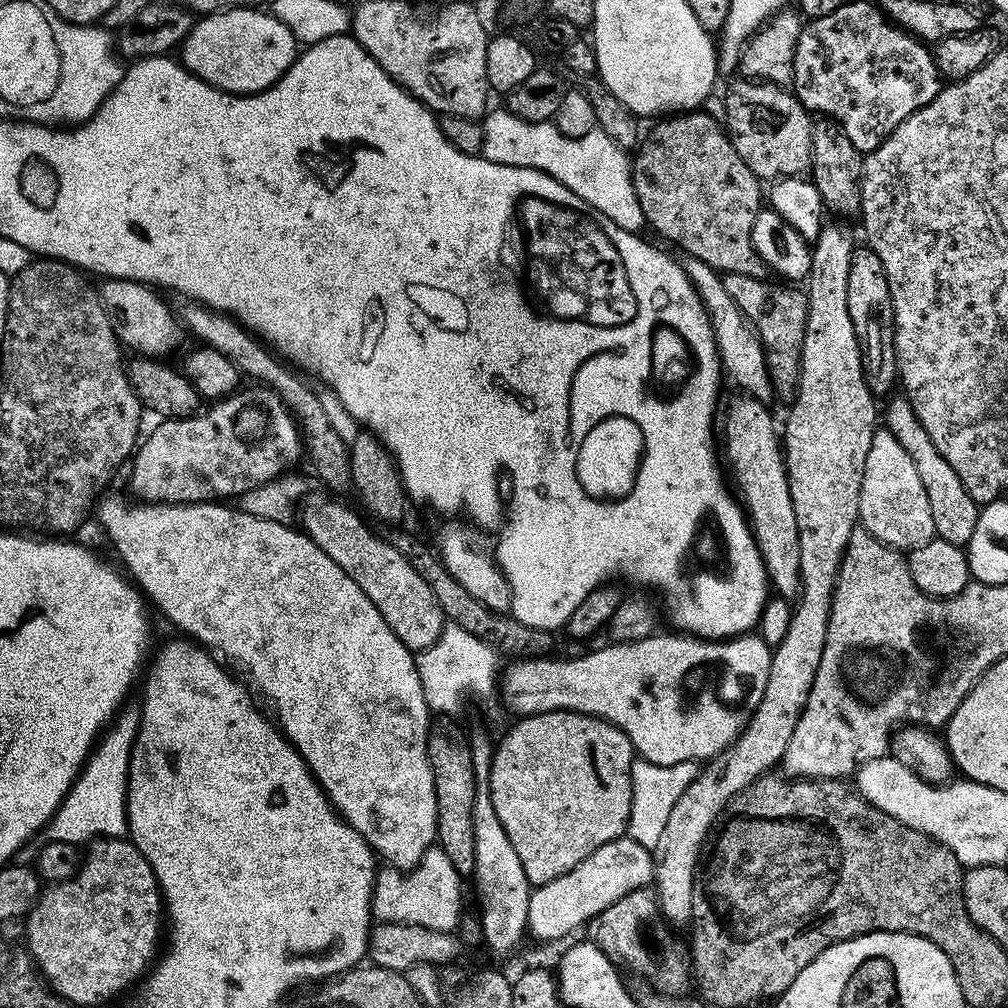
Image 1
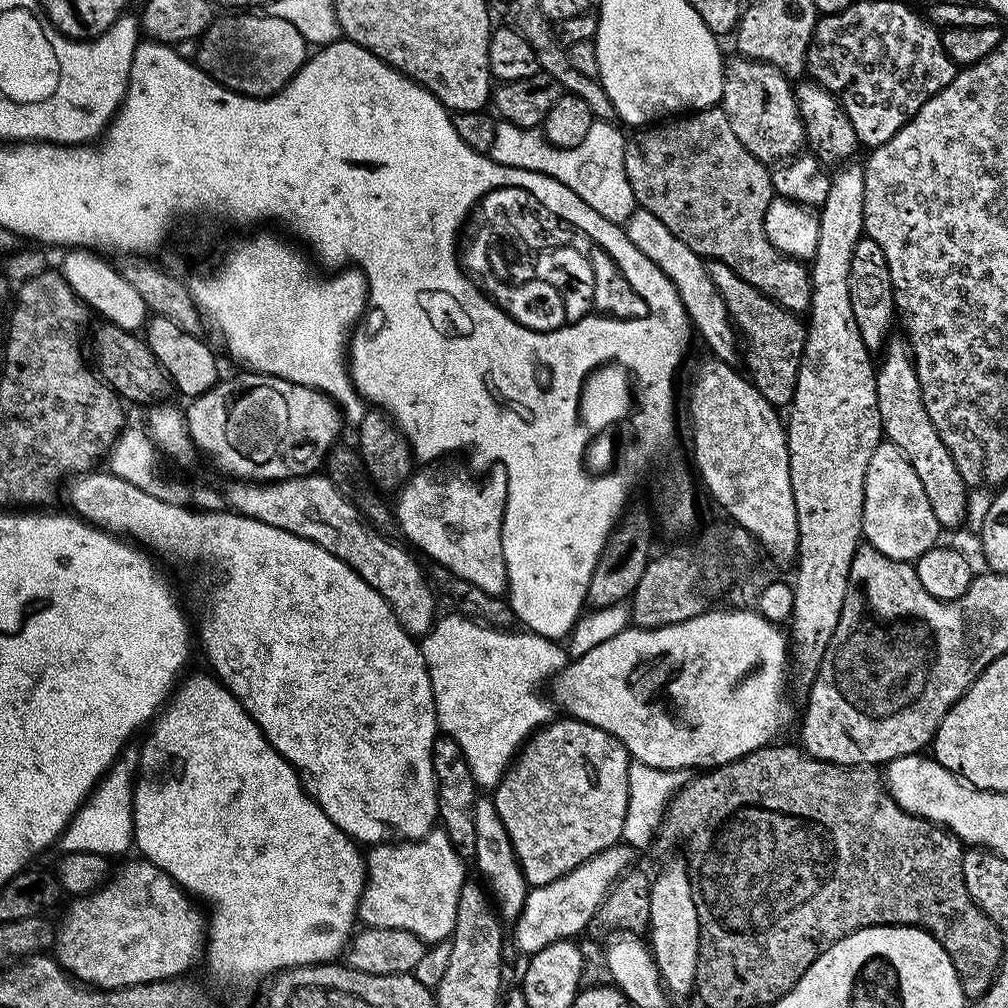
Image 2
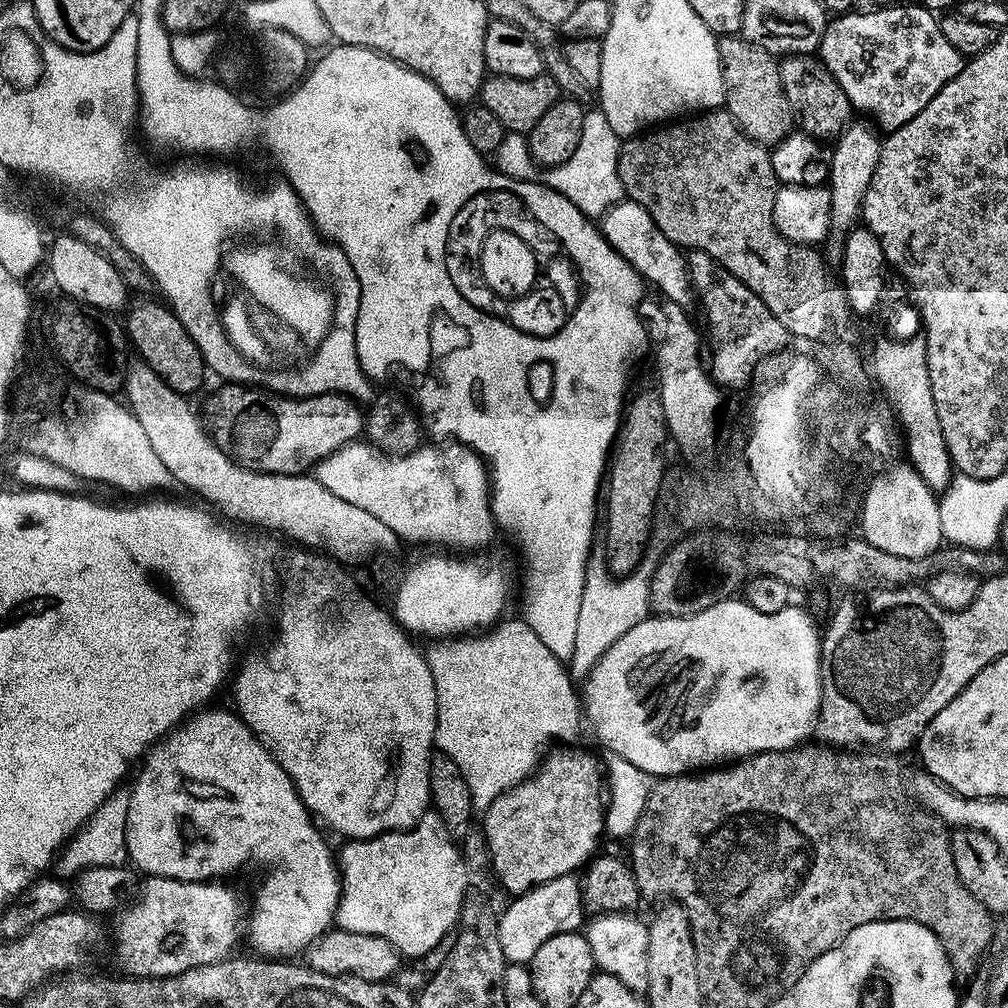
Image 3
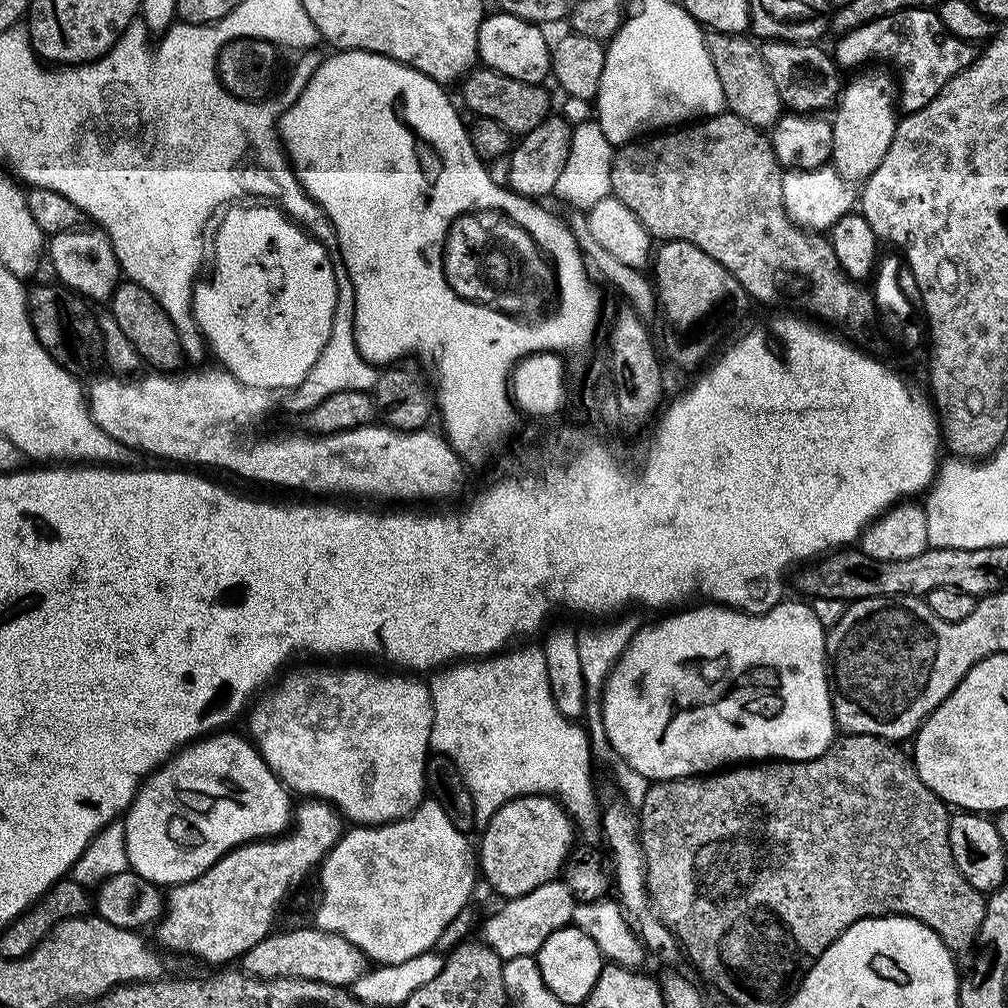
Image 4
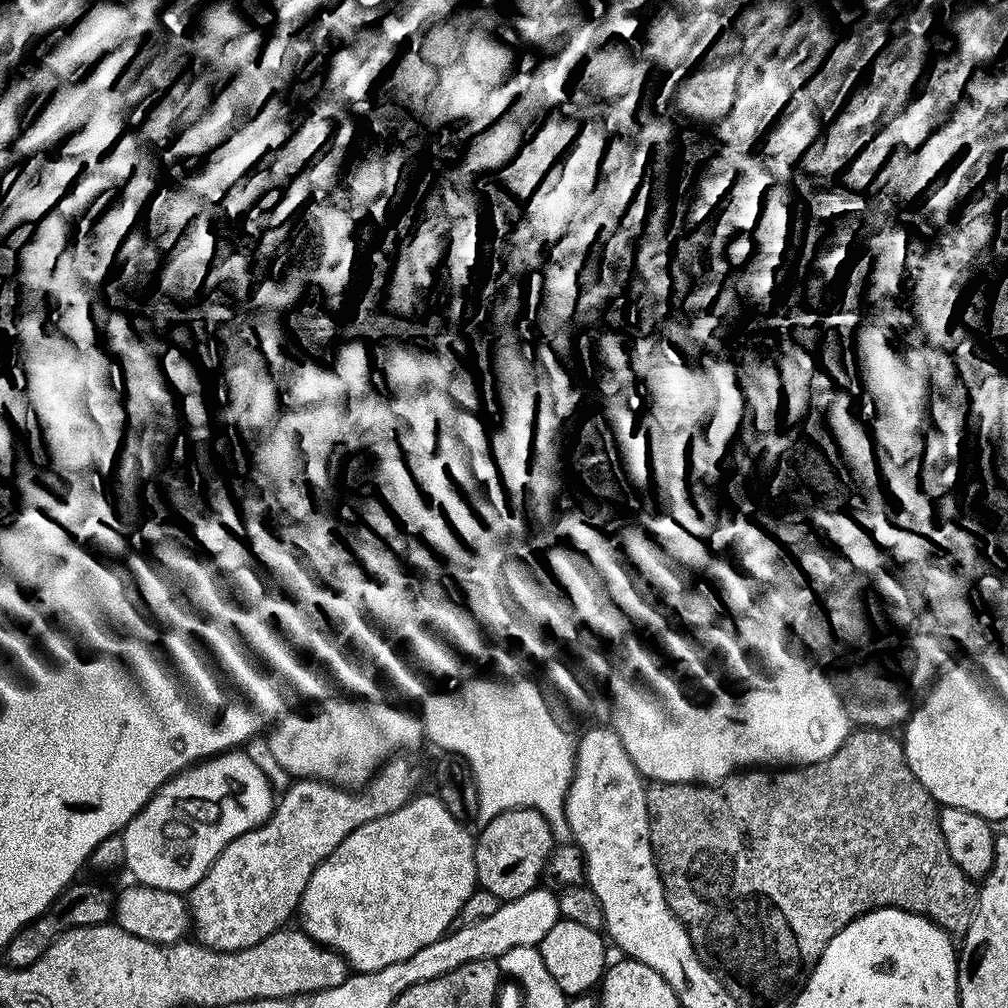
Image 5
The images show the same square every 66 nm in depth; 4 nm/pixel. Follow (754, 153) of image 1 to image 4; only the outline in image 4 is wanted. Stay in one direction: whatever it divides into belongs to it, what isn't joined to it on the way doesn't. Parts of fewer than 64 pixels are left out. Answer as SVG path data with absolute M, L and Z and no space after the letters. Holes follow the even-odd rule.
M709 31L706 39L710 62L714 62L718 82L722 82L722 94L727 111L750 122L755 128L771 129L782 115L782 105L778 86L774 86L774 78L770 78L770 70L766 70L760 44L751 35L743 32L722 34Z

